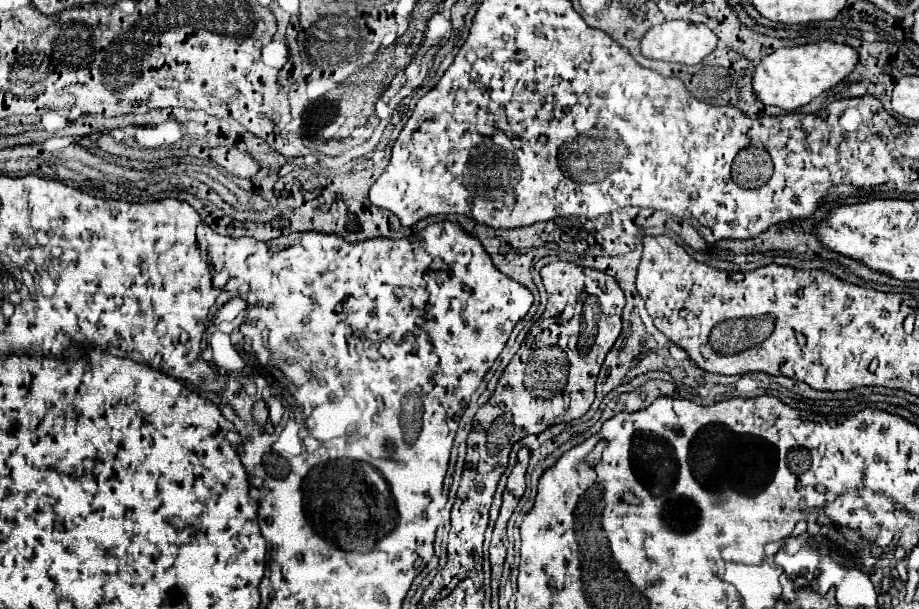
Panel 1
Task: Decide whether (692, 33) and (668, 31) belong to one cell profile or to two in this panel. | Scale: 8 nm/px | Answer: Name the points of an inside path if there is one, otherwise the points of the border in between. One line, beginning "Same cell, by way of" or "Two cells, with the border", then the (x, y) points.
Same cell, by way of (680, 34)

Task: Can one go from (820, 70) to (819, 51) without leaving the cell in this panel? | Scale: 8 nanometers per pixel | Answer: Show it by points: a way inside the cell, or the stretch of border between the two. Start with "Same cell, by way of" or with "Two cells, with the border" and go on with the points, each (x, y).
Same cell, by way of (819, 61)

